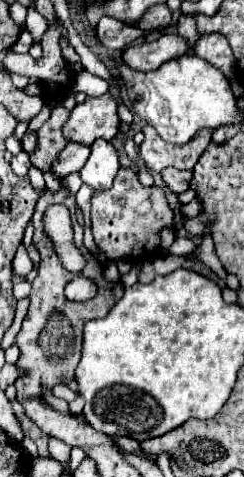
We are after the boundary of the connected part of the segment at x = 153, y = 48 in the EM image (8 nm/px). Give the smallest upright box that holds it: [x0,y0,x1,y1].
[122,34,188,72]

